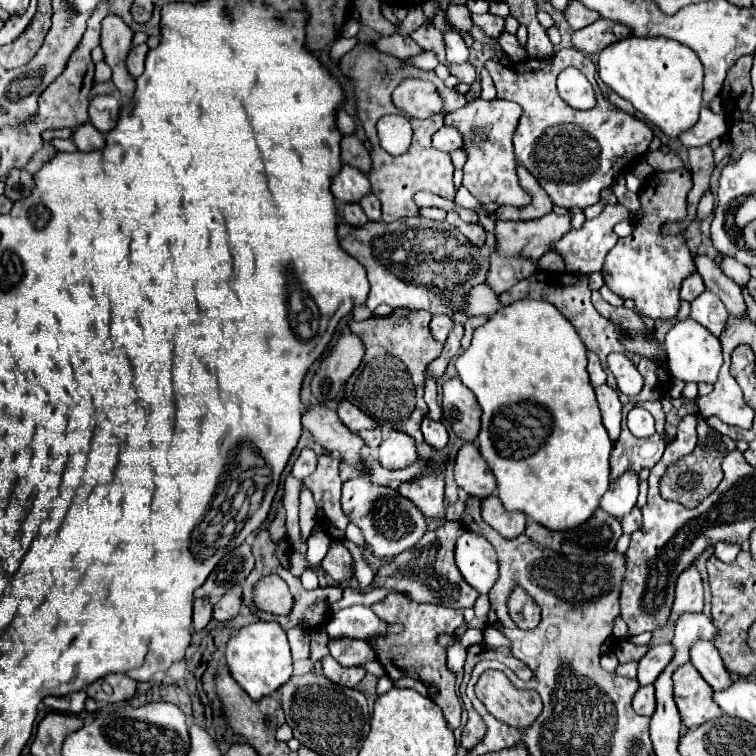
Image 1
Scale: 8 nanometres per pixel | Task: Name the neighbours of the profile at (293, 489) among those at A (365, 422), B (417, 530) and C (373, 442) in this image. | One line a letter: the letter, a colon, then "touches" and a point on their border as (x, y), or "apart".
A: apart
B: apart
C: apart

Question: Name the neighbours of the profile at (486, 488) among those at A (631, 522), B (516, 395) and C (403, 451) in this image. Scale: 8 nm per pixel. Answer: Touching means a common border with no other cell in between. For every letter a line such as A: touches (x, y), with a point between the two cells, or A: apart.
A: apart
B: touches (488, 466)
C: apart

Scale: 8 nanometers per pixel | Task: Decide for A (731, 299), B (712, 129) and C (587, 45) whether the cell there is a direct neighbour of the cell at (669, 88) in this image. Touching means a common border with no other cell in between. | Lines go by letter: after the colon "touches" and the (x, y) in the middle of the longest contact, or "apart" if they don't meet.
A: apart
B: touches (692, 125)
C: touches (615, 41)

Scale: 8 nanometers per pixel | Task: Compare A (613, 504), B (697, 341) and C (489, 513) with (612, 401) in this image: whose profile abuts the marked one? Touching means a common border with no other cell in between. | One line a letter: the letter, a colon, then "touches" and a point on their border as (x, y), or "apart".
A: apart
B: apart
C: apart

